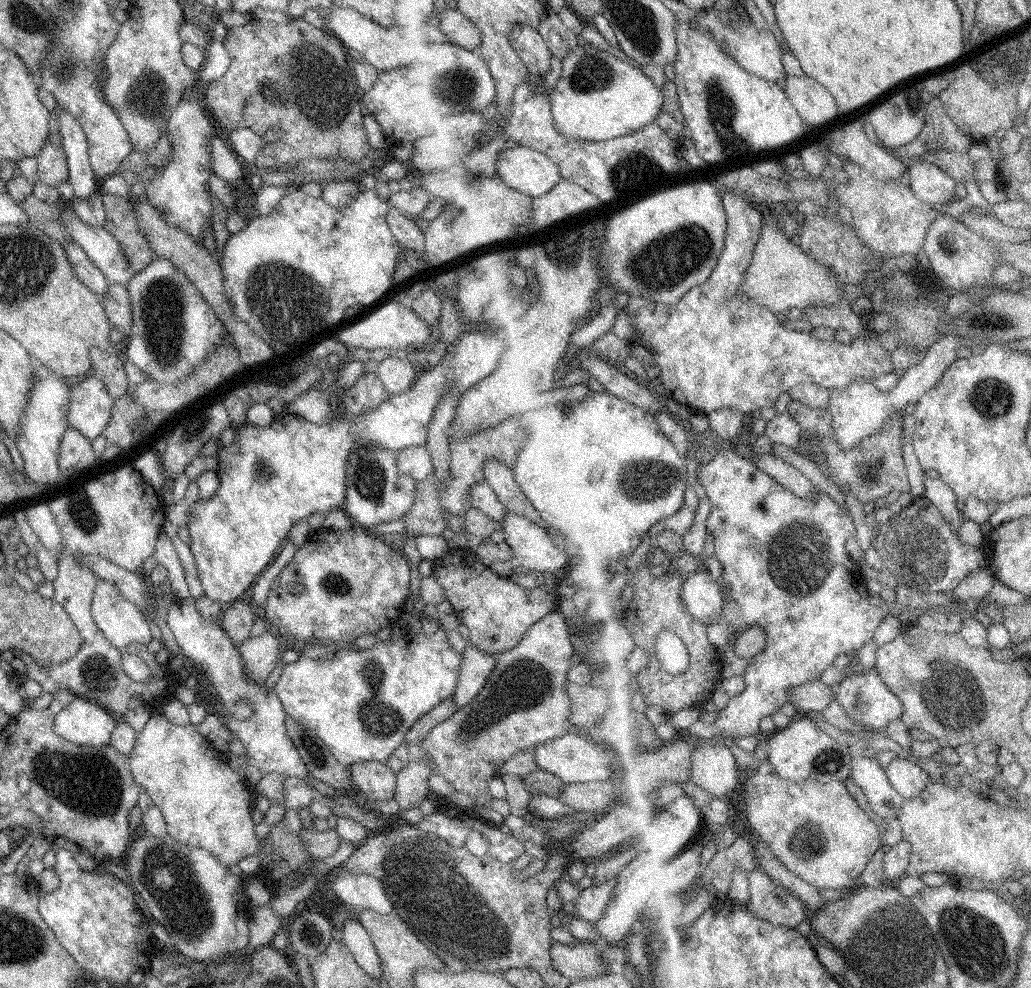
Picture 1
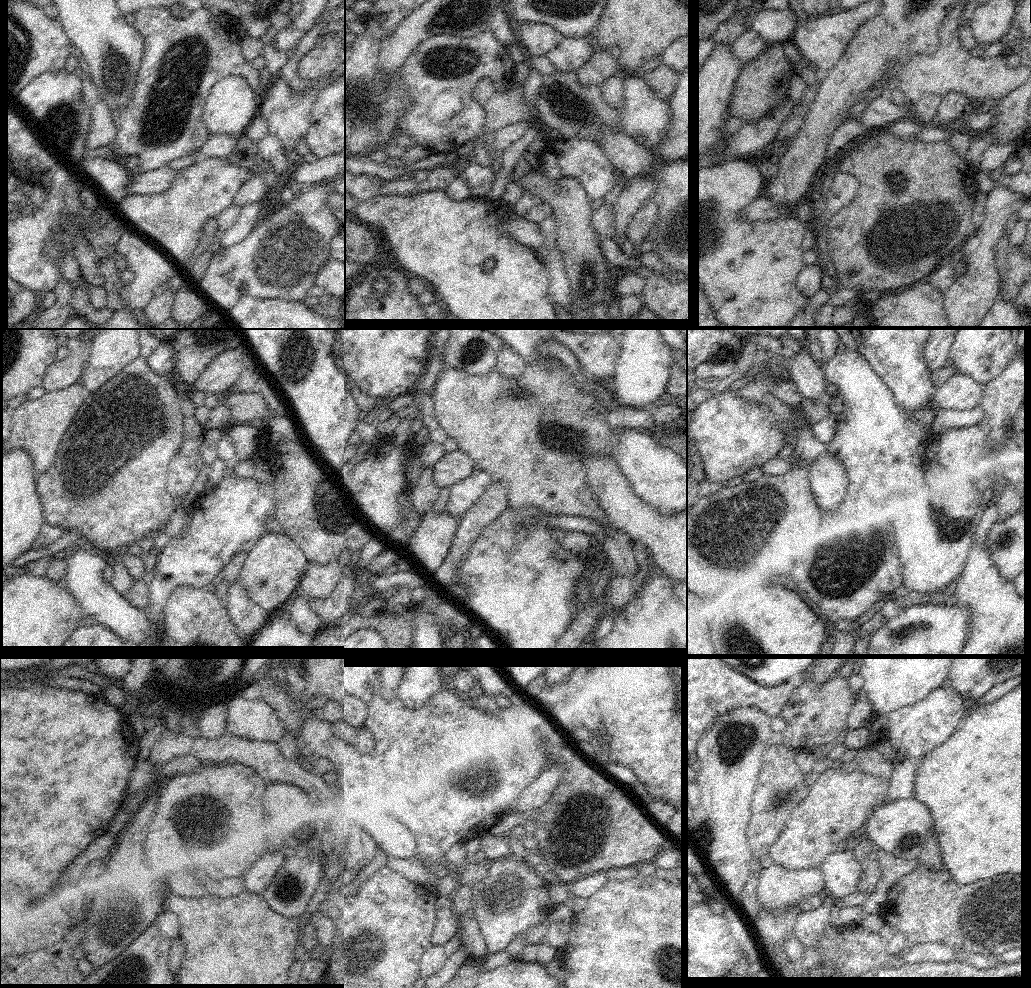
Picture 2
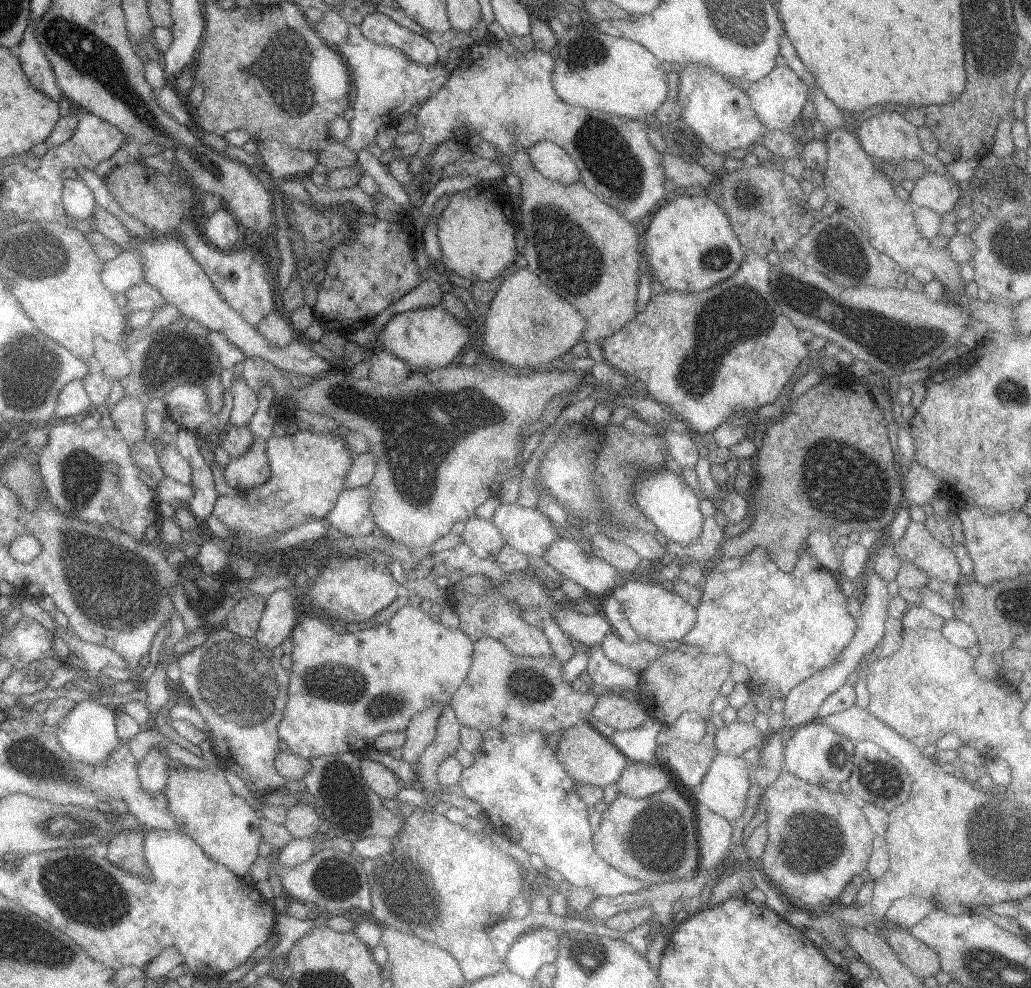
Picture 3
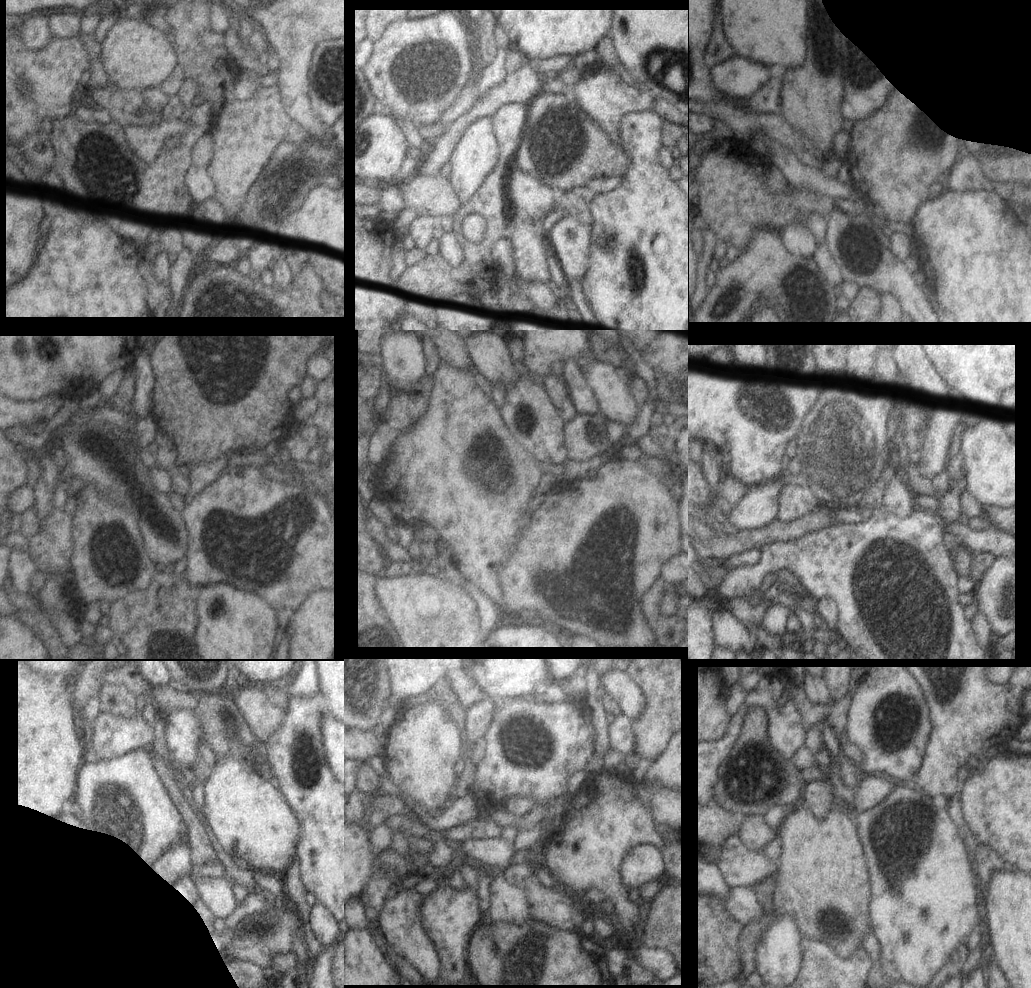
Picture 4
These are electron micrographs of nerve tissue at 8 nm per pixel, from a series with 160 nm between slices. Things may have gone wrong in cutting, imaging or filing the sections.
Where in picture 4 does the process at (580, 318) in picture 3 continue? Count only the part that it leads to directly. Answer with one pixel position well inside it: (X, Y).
(438, 622)

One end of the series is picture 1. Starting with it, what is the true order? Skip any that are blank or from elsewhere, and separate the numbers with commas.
1, 2, 3, 4

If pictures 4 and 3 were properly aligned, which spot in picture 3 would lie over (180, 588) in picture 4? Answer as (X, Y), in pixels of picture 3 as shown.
(761, 258)

